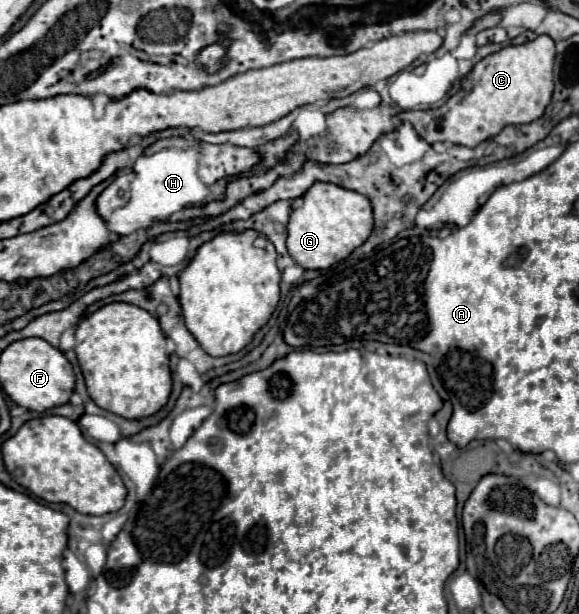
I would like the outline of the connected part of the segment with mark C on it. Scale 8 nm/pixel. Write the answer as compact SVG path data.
M538 36L532 42L520 44L520 46L504 46L502 50L482 58L474 64L474 68L460 80L460 90L440 108L434 110L406 110L400 112L398 120L410 120L418 136L422 136L428 144L434 142L452 142L460 146L478 146L480 142L496 136L504 126L508 124L528 124L532 120L538 120L544 114L544 108L550 104L554 92L554 62L556 48L554 40L550 36Z

